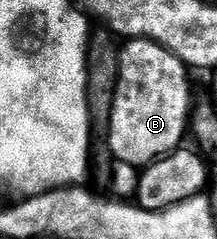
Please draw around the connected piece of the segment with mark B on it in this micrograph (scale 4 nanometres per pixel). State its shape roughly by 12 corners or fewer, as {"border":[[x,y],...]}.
{"border":[[123,43],[108,146],[143,168],[183,143],[189,67]]}

